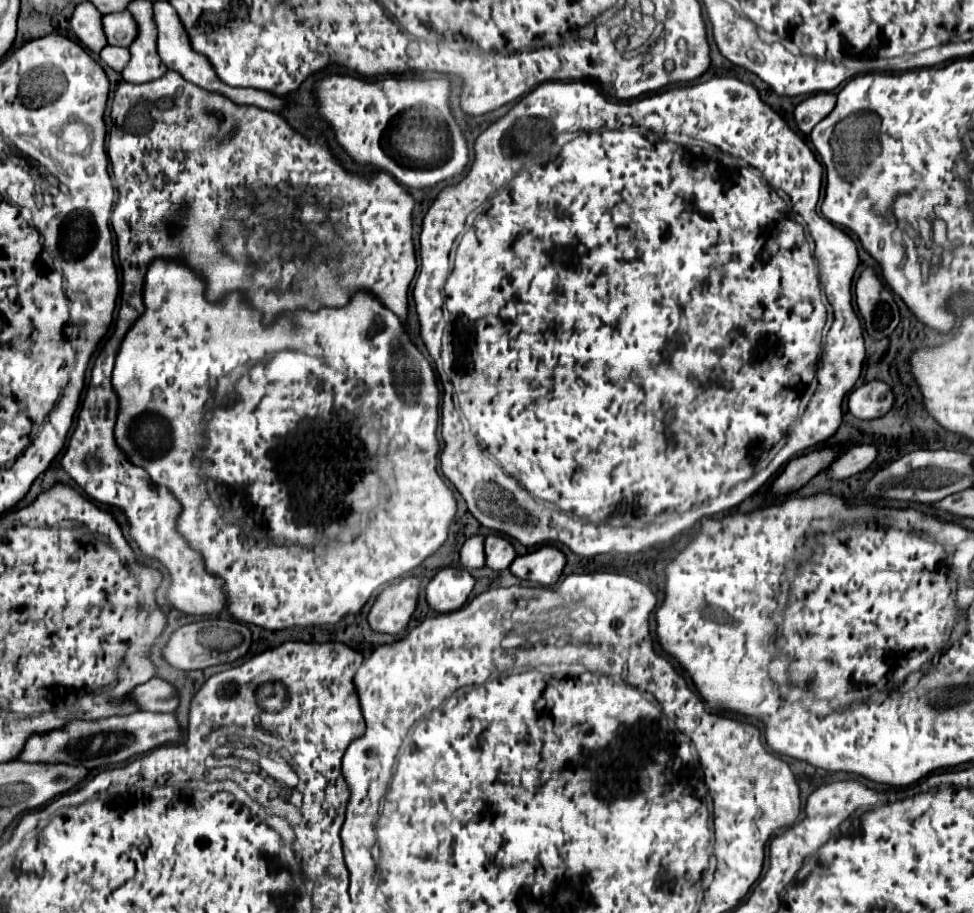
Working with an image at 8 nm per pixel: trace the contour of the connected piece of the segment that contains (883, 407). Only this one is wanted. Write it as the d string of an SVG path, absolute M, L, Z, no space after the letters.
M874 380L852 390L848 396L848 408L856 418L872 420L890 412L894 394L886 382Z

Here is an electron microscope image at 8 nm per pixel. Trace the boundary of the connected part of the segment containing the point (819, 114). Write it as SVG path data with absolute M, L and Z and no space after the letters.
M820 92L820 94L808 96L794 110L798 128L804 134L810 134L812 128L834 110L834 104L836 104L836 94L830 94L830 92Z

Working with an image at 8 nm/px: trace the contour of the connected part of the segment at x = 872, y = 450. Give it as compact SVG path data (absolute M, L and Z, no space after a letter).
M874 444L852 446L836 462L832 462L832 466L828 468L830 478L844 480L844 478L854 476L858 472L864 472L876 460L876 456L878 456L878 446L874 446Z

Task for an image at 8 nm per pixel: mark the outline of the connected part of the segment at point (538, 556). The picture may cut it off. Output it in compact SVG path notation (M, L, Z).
M542 546L530 554L518 556L510 564L510 572L522 580L552 586L560 578L566 564L566 556L556 546Z

